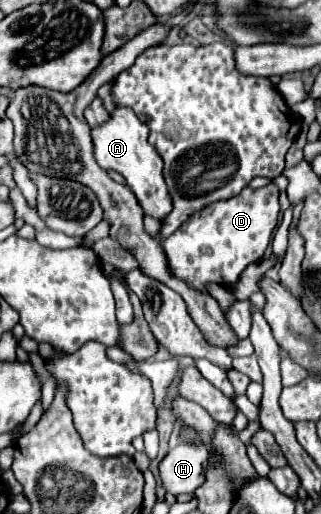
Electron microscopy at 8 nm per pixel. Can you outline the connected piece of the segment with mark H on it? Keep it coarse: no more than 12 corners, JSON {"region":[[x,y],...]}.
{"region":[[180,443],[158,463],[166,493],[194,493],[208,453]]}

